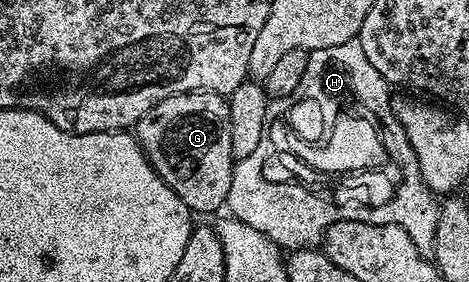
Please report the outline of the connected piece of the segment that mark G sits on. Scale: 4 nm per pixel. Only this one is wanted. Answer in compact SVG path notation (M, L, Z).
M189 91L173 95L148 109L148 113L144 113L144 117L140 117L140 121L134 124L132 131L140 150L146 155L148 166L162 178L163 183L170 186L180 201L184 201L187 212L203 211L210 215L226 207L236 160L231 147L230 105L223 96L211 91Z

